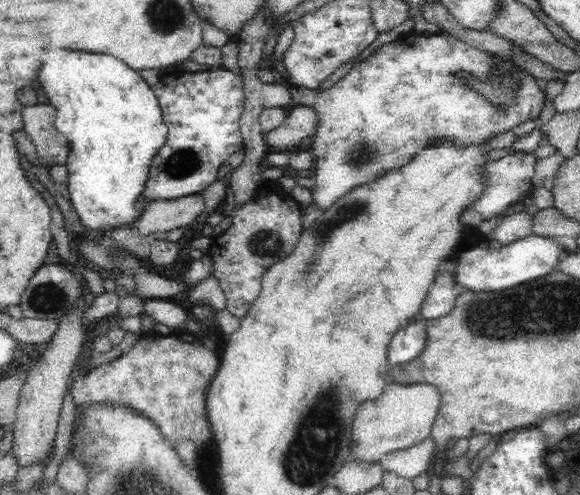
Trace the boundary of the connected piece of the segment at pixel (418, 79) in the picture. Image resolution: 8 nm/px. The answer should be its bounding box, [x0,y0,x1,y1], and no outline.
[289,33,545,212]

